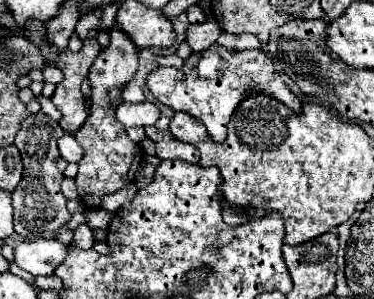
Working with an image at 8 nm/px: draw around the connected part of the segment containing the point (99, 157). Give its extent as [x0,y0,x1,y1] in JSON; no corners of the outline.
[76,27,142,209]

